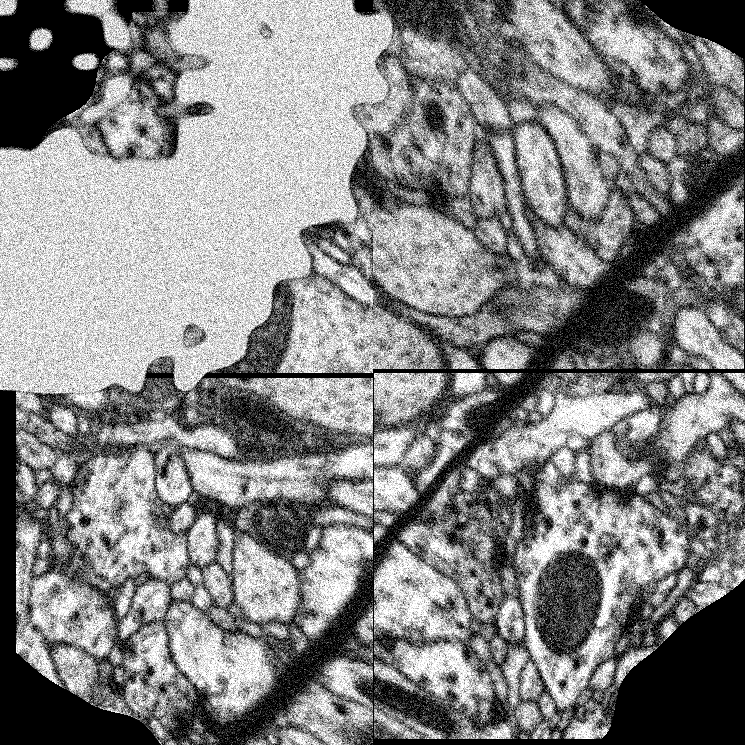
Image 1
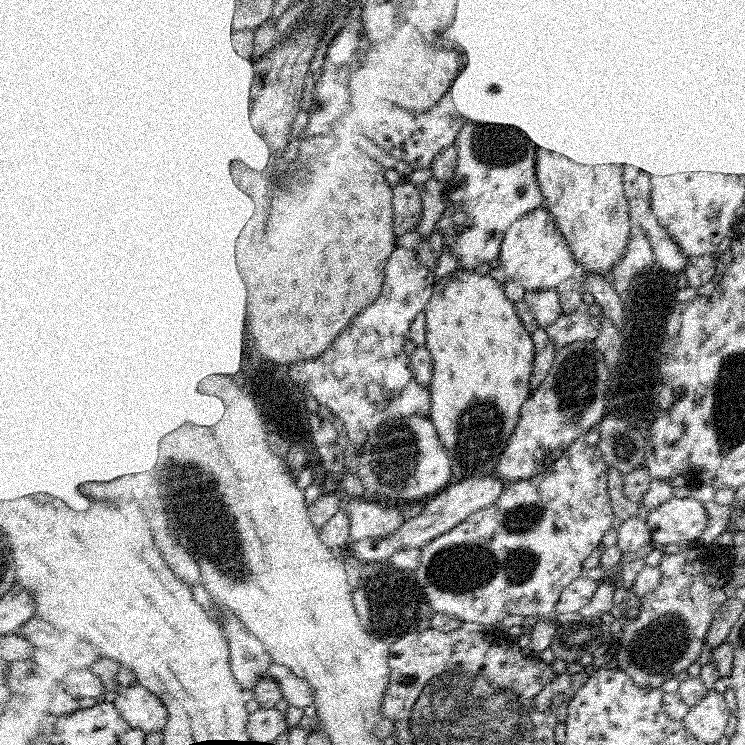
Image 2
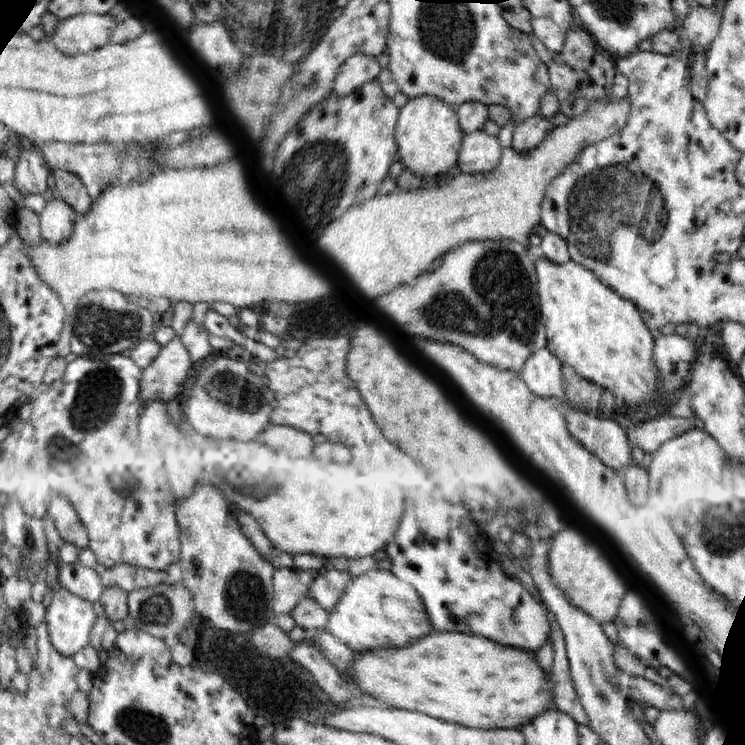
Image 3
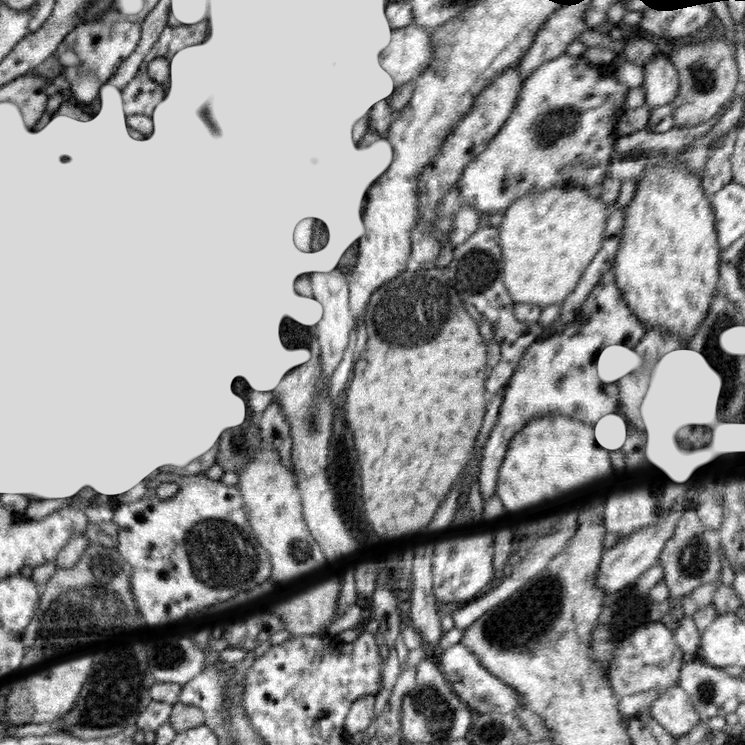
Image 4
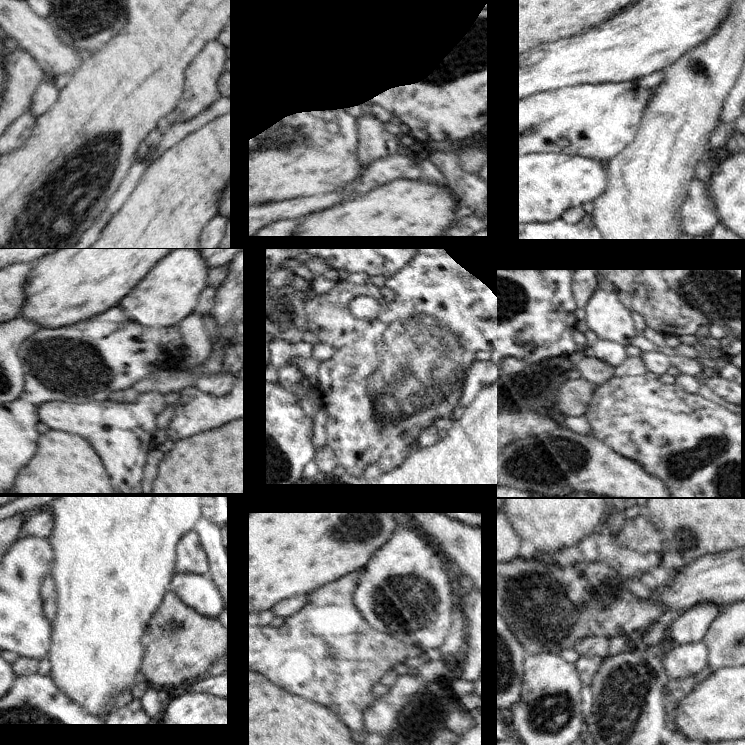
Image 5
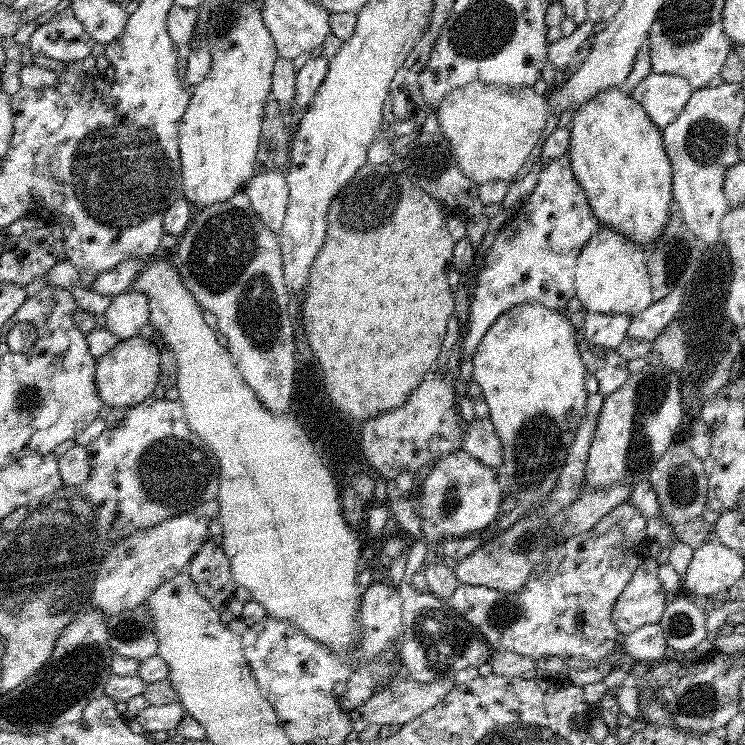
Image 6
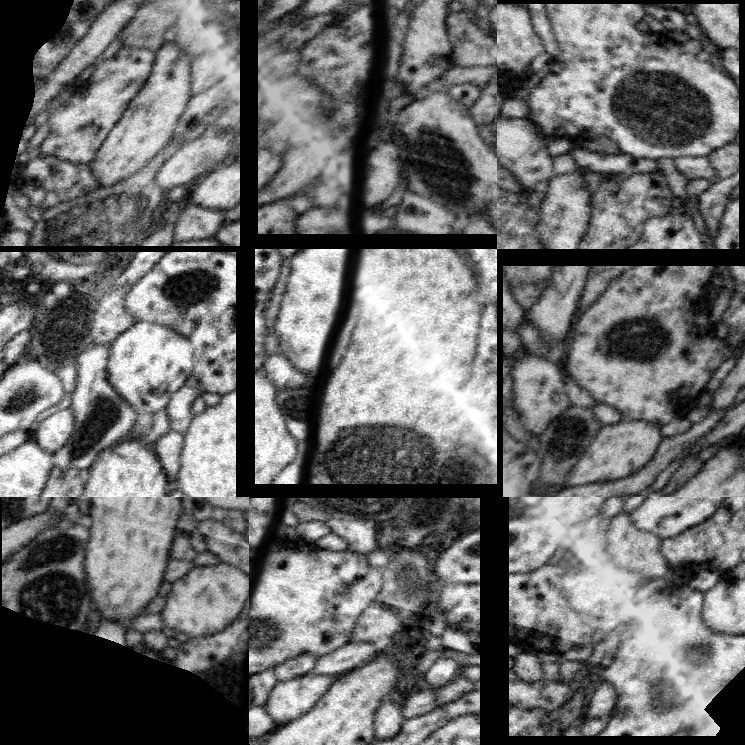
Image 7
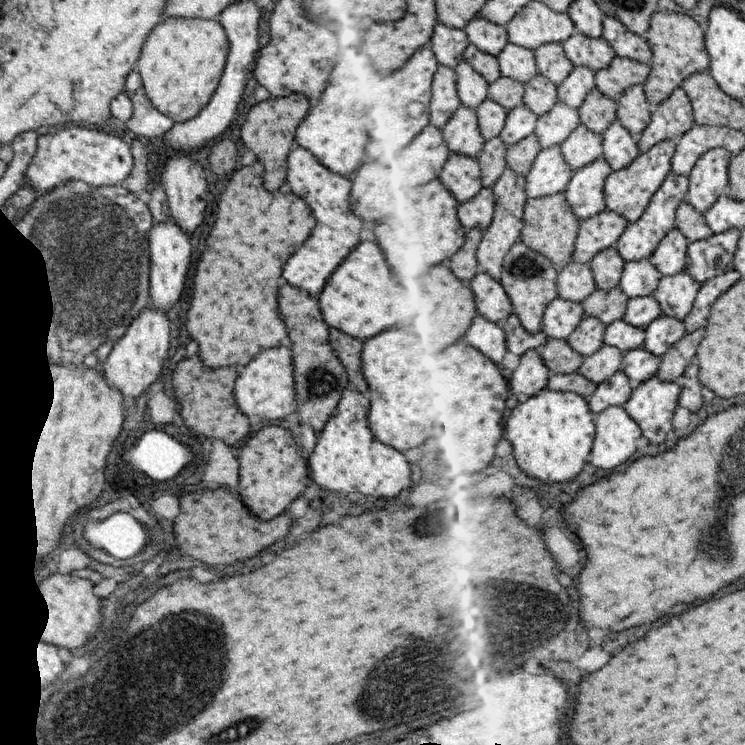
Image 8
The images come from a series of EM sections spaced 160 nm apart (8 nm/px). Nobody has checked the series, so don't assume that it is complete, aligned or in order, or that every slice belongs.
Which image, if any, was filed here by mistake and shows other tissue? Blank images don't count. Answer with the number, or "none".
8

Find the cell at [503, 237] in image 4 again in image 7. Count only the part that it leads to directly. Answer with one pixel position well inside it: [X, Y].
[225, 459]

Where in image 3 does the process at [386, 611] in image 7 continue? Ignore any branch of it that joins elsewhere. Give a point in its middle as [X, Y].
[681, 470]

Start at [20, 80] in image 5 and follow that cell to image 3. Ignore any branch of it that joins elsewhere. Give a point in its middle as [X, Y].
[160, 381]

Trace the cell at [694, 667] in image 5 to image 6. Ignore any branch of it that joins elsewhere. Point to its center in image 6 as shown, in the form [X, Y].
[269, 194]

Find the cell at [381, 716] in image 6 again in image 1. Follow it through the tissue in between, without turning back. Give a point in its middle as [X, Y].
[694, 415]

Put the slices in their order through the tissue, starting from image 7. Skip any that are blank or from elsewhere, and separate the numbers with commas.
7, 1, 4, 6, 3, 2, 5

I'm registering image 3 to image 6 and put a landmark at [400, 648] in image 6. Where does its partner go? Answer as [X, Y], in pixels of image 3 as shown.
[118, 288]

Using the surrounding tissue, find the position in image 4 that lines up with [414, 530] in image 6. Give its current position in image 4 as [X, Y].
[414, 590]

